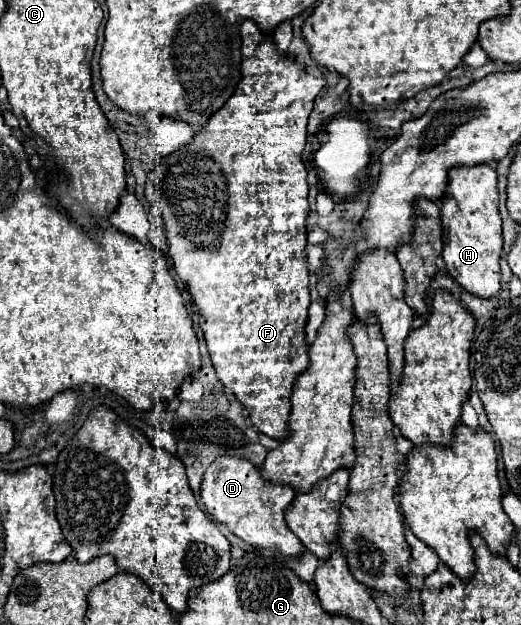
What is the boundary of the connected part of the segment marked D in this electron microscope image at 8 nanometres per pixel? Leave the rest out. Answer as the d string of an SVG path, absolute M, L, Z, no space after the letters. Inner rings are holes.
M242 458L214 460L202 480L202 502L216 522L222 522L246 544L262 550L278 550L286 558L298 558L304 552L302 542L286 526L286 508L292 504L294 496L296 492L292 488L262 480L256 466Z

